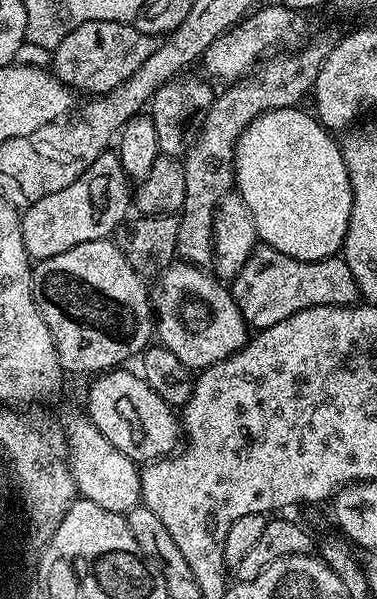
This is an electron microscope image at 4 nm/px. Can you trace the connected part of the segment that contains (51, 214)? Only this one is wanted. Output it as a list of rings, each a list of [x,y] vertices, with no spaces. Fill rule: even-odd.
[[[111,149],[103,151],[101,157],[97,157],[97,161],[93,161],[93,165],[89,165],[89,169],[85,169],[85,173],[77,177],[77,181],[73,181],[73,185],[65,185],[65,189],[57,189],[57,193],[41,197],[22,212],[23,240],[28,256],[35,261],[57,257],[57,253],[65,253],[65,249],[73,249],[73,245],[85,245],[85,241],[108,238],[128,218],[129,187],[127,191],[127,186],[129,180],[123,172],[118,154]]]

